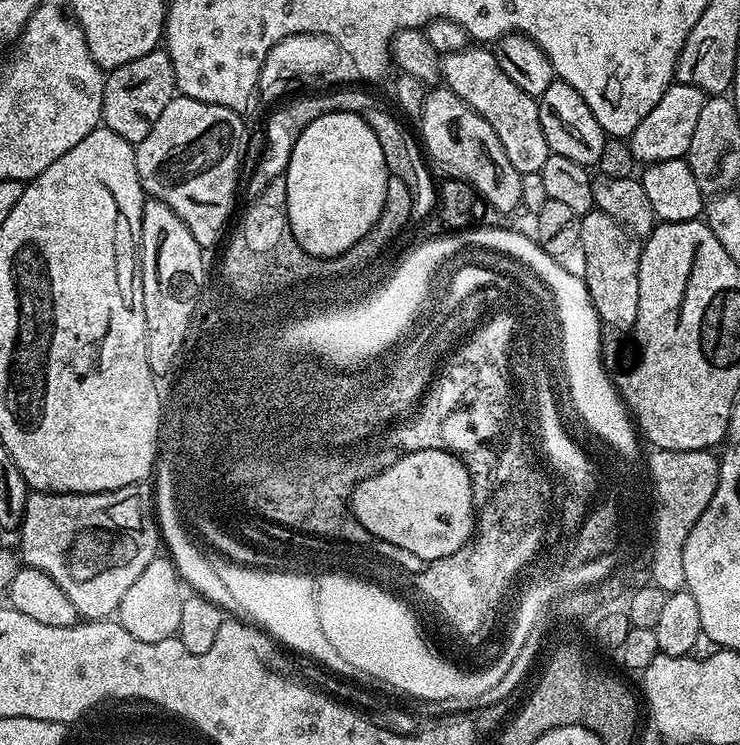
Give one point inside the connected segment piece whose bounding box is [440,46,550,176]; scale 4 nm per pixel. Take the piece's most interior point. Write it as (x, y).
(473, 73)

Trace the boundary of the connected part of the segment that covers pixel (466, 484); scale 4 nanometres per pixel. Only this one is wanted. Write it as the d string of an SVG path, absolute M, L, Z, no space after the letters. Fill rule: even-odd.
M426 449L418 450L417 452L407 452L404 455L394 461L390 467L384 468L380 472L369 475L356 484L352 497L350 499L350 512L351 515L356 517L356 521L359 522L361 529L370 535L376 536L377 541L384 541L386 543L393 543L394 546L404 547L406 550L410 550L413 554L426 561L435 562L438 559L442 559L444 556L454 554L463 544L468 543L472 538L474 531L474 504L472 506L472 484L474 484L473 477L469 475L469 465L465 463L460 456L450 452L443 452L441 449Z

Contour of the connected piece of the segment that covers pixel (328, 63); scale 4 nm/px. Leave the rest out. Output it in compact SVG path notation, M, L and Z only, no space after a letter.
M306 30L282 38L282 42L275 44L270 54L266 54L259 87L264 89L271 84L281 84L288 88L292 80L301 80L304 84L316 83L316 86L360 86L365 83L364 72L360 72L360 64L356 64L356 56L352 56L348 48L340 48L328 32L314 34Z

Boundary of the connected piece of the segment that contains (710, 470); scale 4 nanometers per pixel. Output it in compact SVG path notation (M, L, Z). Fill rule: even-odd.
M656 450L651 454L653 456L649 460L647 457L646 460L646 476L650 481L650 502L657 508L656 577L663 592L678 592L685 587L684 579L686 578L686 570L682 570L682 550L686 546L686 538L690 534L694 522L698 522L698 518L702 518L706 506L710 506L710 498L714 498L714 490L718 486L720 477L720 461L708 450L702 452Z

